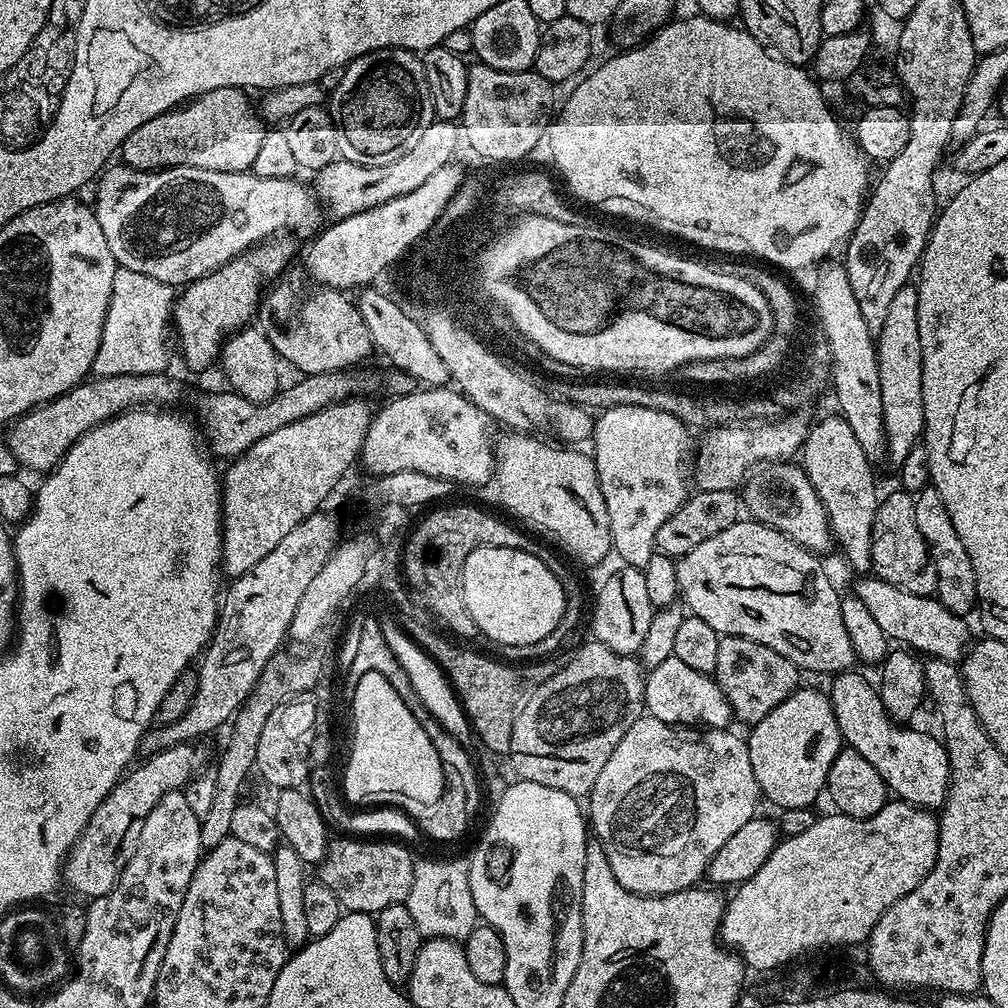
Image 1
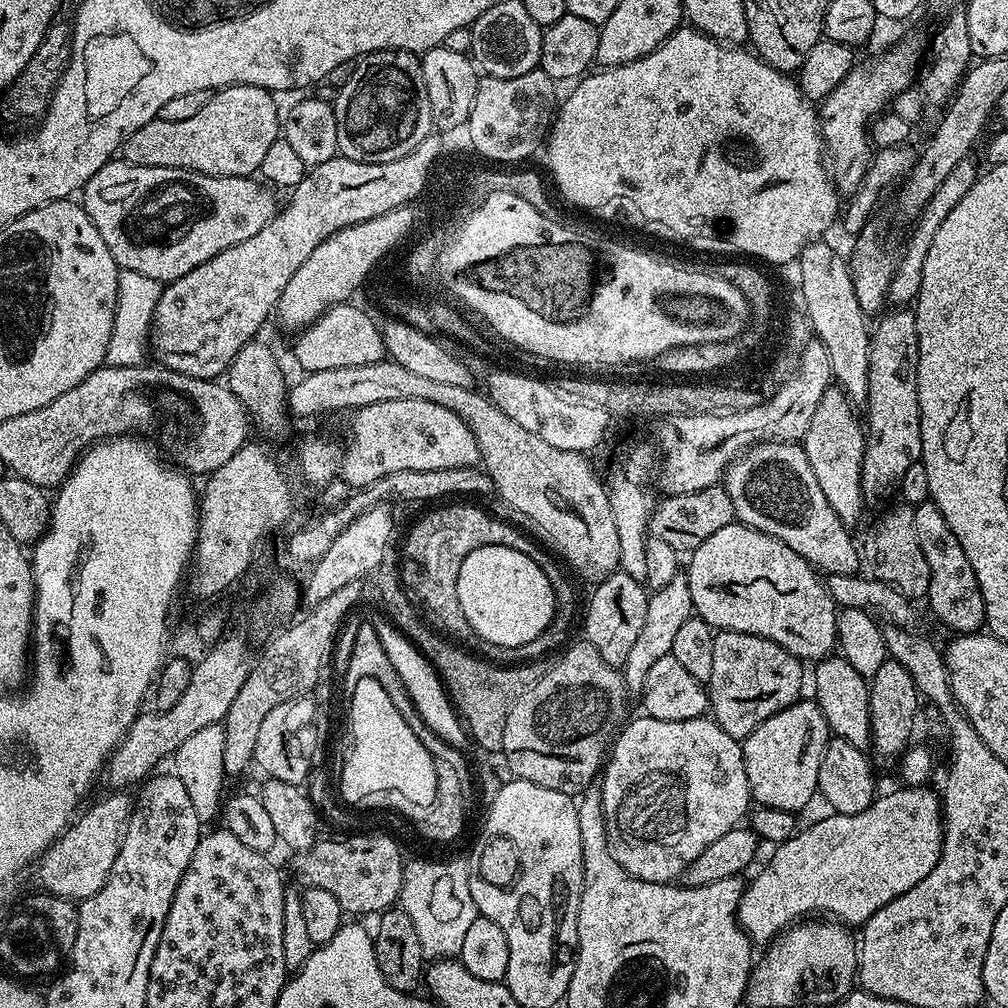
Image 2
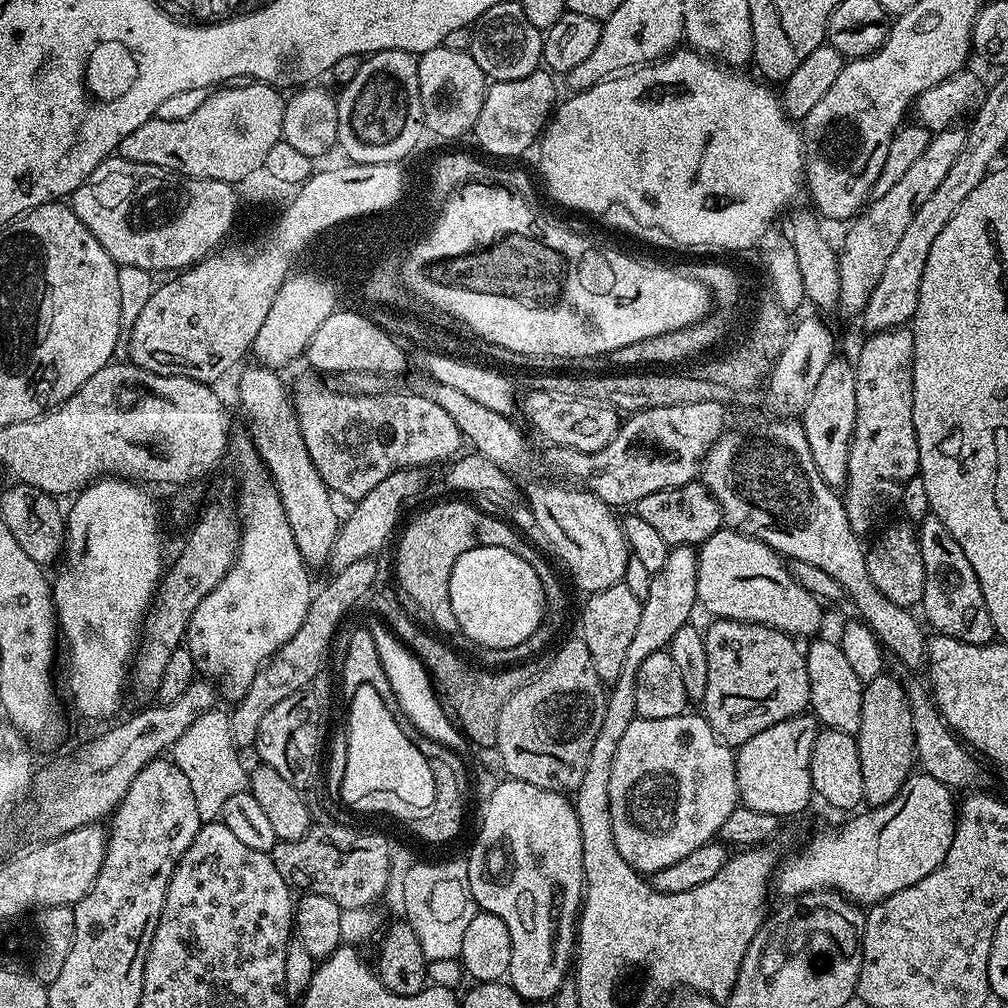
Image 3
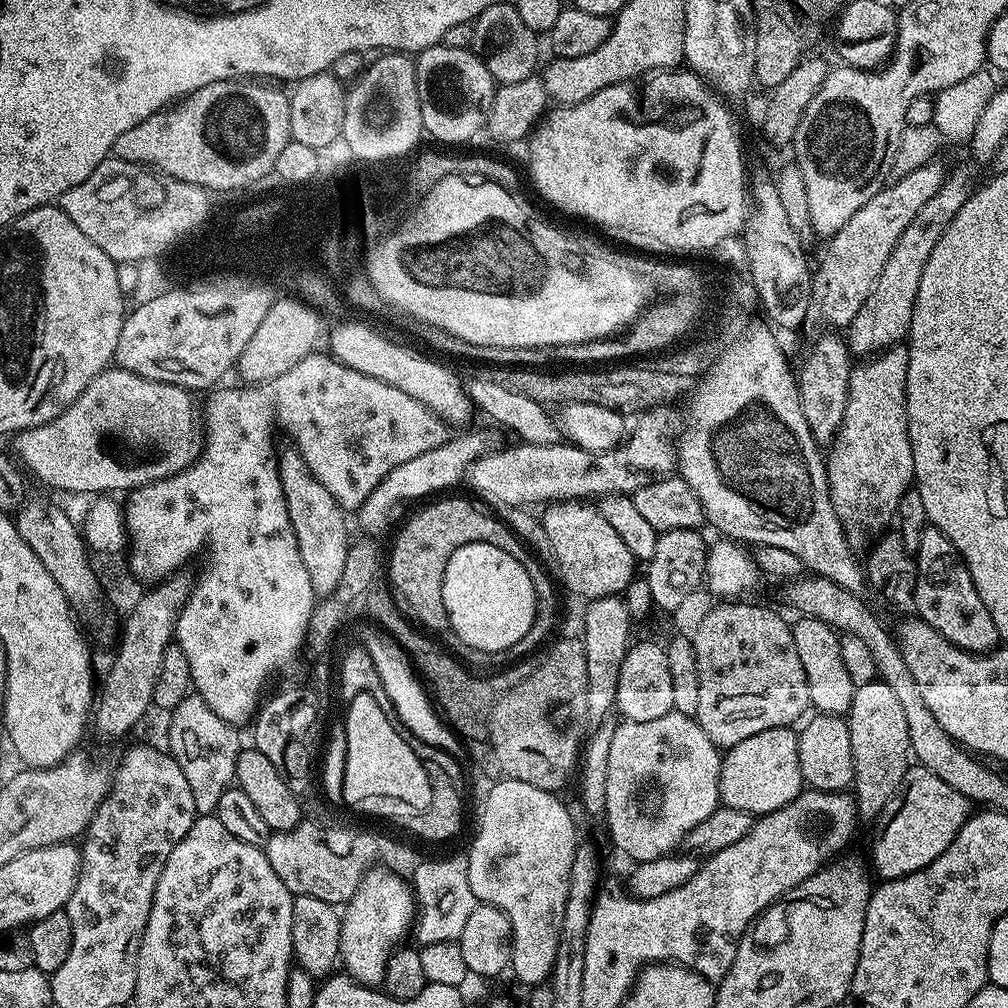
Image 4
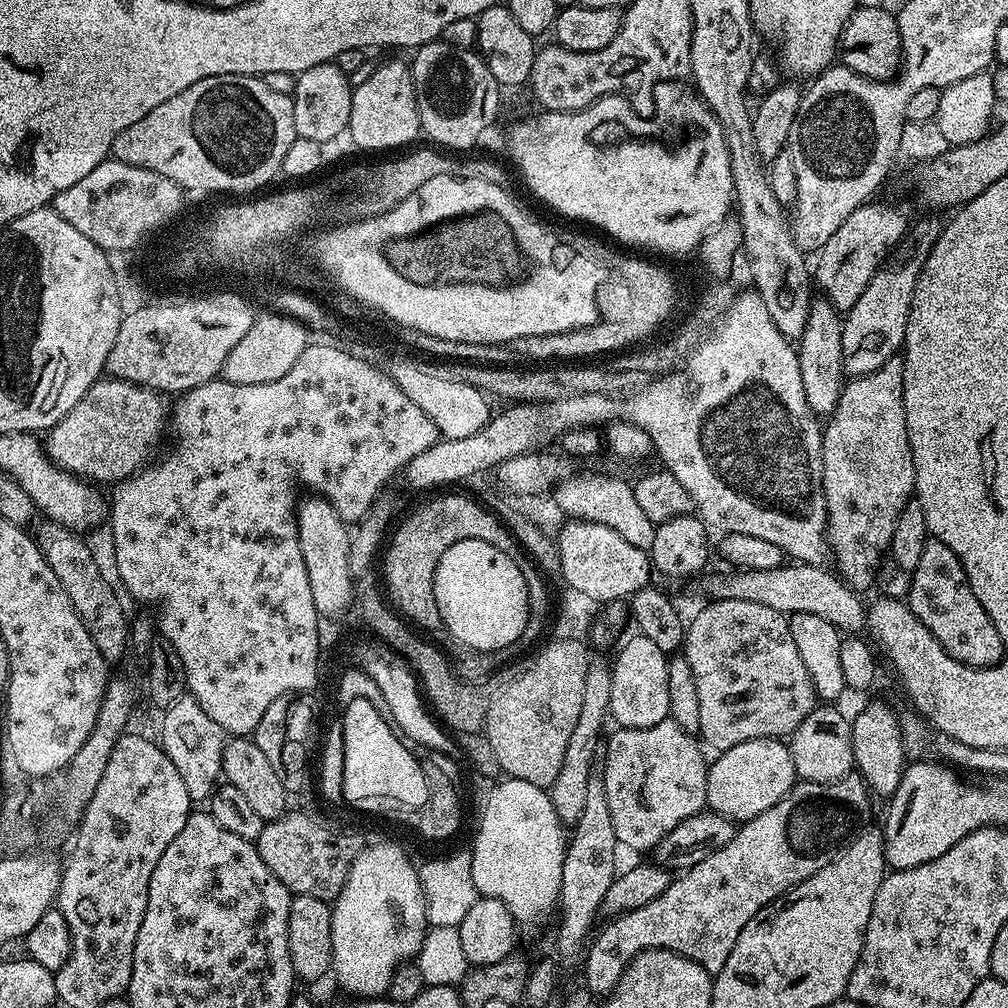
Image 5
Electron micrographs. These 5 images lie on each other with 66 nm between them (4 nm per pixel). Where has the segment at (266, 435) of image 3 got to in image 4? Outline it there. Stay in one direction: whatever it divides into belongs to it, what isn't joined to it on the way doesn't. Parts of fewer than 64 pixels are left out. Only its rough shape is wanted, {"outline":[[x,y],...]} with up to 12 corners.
{"outline":[[295,446],[278,456],[298,554],[317,597],[342,578],[345,509]]}

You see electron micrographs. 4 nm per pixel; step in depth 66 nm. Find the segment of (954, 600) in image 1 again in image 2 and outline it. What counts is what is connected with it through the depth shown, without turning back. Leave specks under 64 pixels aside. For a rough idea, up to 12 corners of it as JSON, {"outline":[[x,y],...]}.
{"outline":[[915,505],[926,603],[956,634],[981,631],[974,570],[942,510]]}

